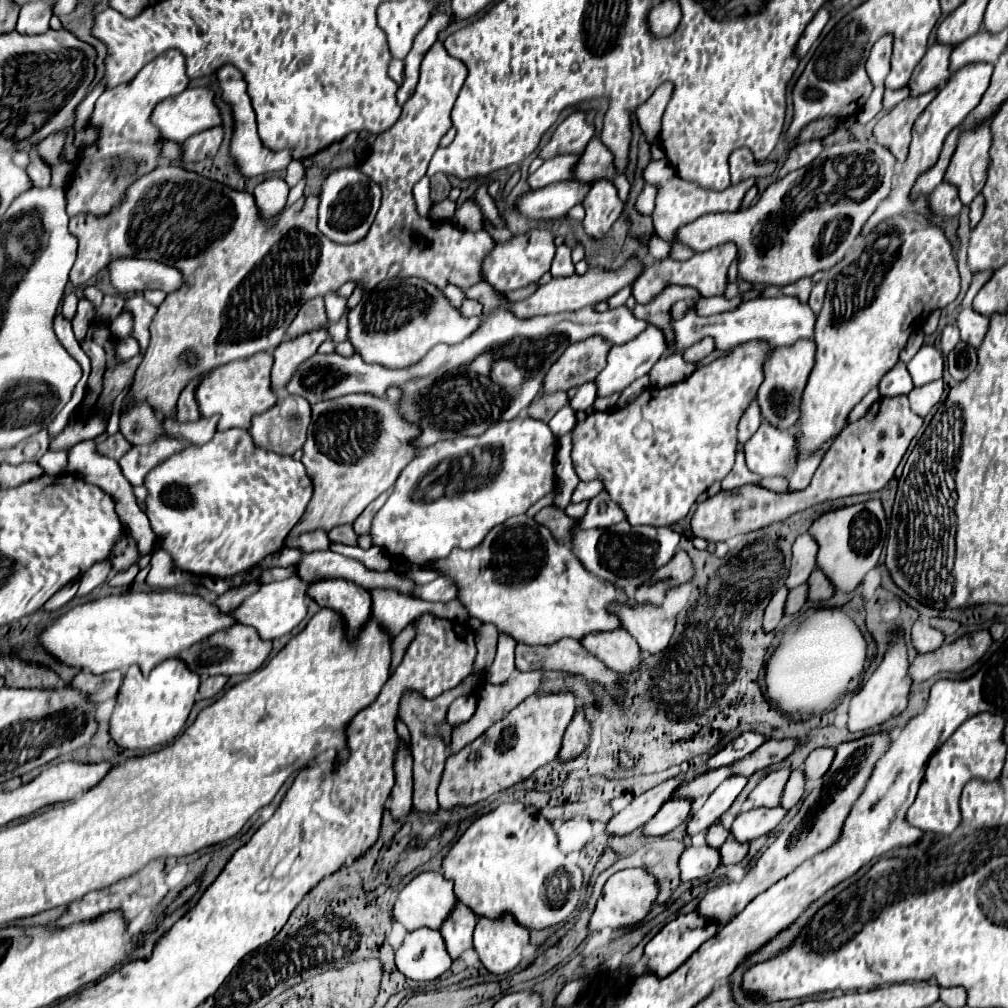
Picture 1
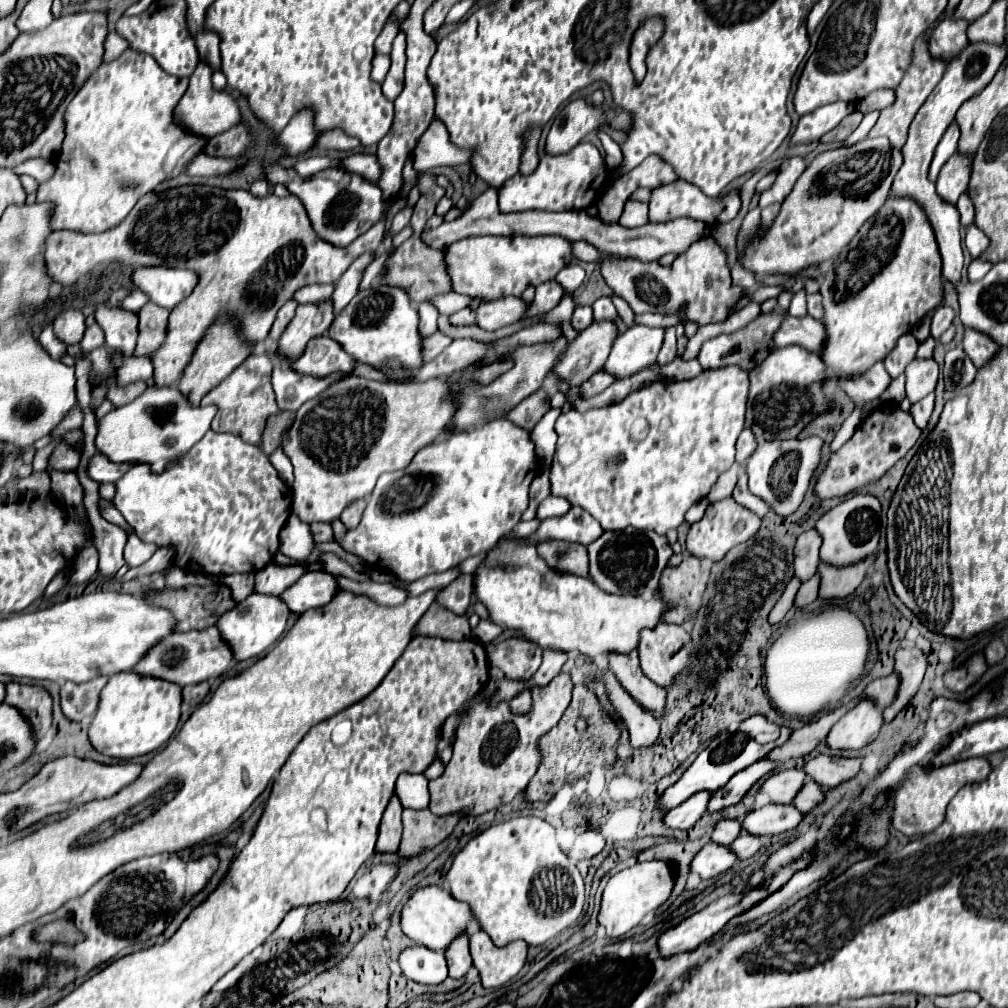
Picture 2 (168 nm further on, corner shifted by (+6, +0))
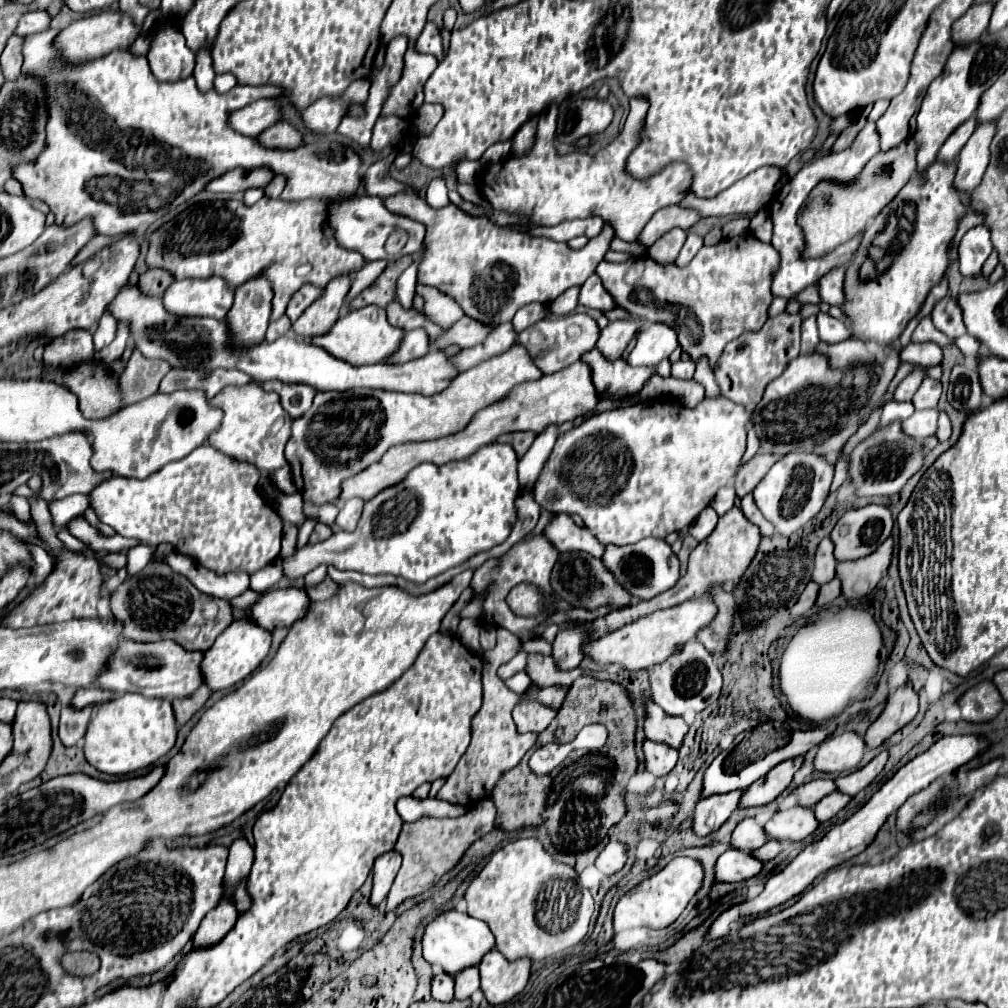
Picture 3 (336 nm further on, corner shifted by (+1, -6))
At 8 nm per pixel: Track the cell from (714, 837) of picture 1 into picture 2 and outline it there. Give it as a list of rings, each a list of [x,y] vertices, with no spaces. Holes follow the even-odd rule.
[[[721,820],[721,822],[717,822],[715,828],[713,828],[711,842],[729,846],[729,844],[737,838],[739,832],[741,832],[741,824],[739,824],[737,820]]]

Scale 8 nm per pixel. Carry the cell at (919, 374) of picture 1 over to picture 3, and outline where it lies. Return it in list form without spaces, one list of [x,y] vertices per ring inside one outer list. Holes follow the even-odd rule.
[[[926,378],[920,388],[916,390],[914,398],[912,398],[912,404],[916,410],[926,410],[926,408],[936,408],[938,404],[938,398],[942,394],[942,384],[938,380],[932,380],[932,378]]]

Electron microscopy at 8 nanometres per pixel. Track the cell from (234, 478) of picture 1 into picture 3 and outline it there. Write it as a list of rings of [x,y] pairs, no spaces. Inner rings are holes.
[[[198,446],[186,458],[166,464],[144,480],[118,476],[108,478],[90,492],[90,508],[96,512],[102,524],[112,526],[120,536],[138,538],[148,546],[168,542],[176,550],[198,560],[204,568],[210,568],[218,574],[230,570],[244,570],[254,574],[278,558],[282,538],[282,518],[256,492],[258,478],[260,472],[256,466],[226,458],[226,454],[214,450],[212,446]]]

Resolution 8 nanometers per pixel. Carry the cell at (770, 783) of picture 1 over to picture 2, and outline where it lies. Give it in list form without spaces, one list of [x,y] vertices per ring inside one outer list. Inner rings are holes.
[[[783,770],[771,774],[763,786],[761,792],[769,796],[771,804],[791,804],[793,796],[799,792],[801,782],[805,782],[803,770]]]

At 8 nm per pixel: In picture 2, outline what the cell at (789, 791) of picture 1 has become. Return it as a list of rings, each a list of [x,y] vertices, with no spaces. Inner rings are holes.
[[[807,778],[805,784],[801,786],[801,790],[797,792],[797,796],[793,798],[793,806],[795,806],[799,812],[809,812],[817,802],[821,802],[821,798],[823,798],[821,786]]]

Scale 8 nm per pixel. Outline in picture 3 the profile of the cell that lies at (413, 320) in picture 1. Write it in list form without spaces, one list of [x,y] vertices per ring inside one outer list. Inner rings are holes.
[[[366,306],[360,310],[354,310],[334,322],[334,326],[320,336],[312,336],[310,344],[324,348],[334,358],[342,358],[344,362],[350,362],[352,366],[364,366],[364,364],[376,364],[382,362],[386,356],[390,356],[398,342],[402,340],[404,332],[390,326],[386,320],[386,310],[378,306]]]

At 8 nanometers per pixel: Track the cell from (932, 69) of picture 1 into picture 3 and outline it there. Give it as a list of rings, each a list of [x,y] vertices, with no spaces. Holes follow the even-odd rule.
[[[984,2],[984,4],[972,4],[964,16],[960,16],[954,24],[952,24],[952,38],[956,44],[970,44],[976,38],[980,38],[980,34],[988,28],[990,22],[990,14],[994,10],[994,4]]]

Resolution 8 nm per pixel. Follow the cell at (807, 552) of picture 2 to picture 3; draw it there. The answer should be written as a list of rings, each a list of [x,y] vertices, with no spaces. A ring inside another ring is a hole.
[[[824,538],[816,550],[816,558],[814,558],[814,572],[812,572],[812,580],[818,584],[826,584],[836,576],[836,558],[834,558],[834,544],[830,538]]]

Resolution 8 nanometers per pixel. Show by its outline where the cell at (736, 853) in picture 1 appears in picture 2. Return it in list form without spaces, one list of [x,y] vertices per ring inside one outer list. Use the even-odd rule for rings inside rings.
[[[743,832],[743,836],[737,836],[737,840],[729,846],[733,850],[733,854],[739,858],[739,860],[745,860],[749,856],[753,856],[757,850],[759,850],[761,842],[757,836],[751,836],[747,832]]]

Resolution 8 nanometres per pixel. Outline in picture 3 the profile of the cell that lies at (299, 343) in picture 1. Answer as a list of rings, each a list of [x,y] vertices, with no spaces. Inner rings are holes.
[[[338,276],[330,282],[330,286],[324,288],[322,298],[312,302],[304,314],[292,324],[292,330],[302,336],[314,336],[324,334],[334,320],[338,320],[344,296],[350,290],[350,276]]]

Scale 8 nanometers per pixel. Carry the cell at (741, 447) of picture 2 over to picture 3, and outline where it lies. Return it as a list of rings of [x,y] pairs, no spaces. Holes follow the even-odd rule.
[[[760,452],[746,466],[740,466],[740,470],[736,472],[736,478],[734,478],[738,498],[744,498],[746,494],[750,494],[778,460],[780,460],[780,456],[776,456],[776,454]]]

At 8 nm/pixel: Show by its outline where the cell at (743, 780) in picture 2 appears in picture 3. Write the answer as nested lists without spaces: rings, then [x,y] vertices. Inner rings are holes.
[[[804,756],[786,760],[786,762],[778,764],[774,770],[770,770],[770,774],[766,774],[758,782],[754,782],[754,786],[748,786],[748,790],[744,790],[740,808],[764,806],[764,804],[770,804],[772,800],[776,800],[788,788],[796,770],[802,766],[802,762],[804,762]]]

